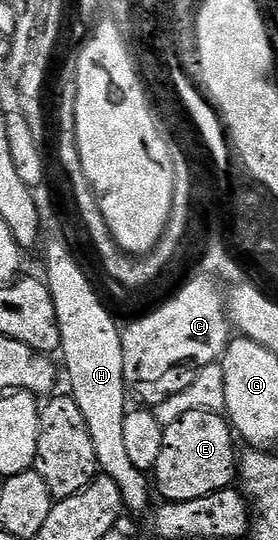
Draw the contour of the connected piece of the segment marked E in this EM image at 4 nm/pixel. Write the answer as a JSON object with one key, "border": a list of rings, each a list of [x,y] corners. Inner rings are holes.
{"border":[[[191,410],[184,418],[165,425],[162,429],[164,442],[160,446],[160,458],[152,473],[156,492],[166,502],[188,502],[216,494],[216,490],[231,487],[236,480],[235,433],[232,425],[221,412]]]}

